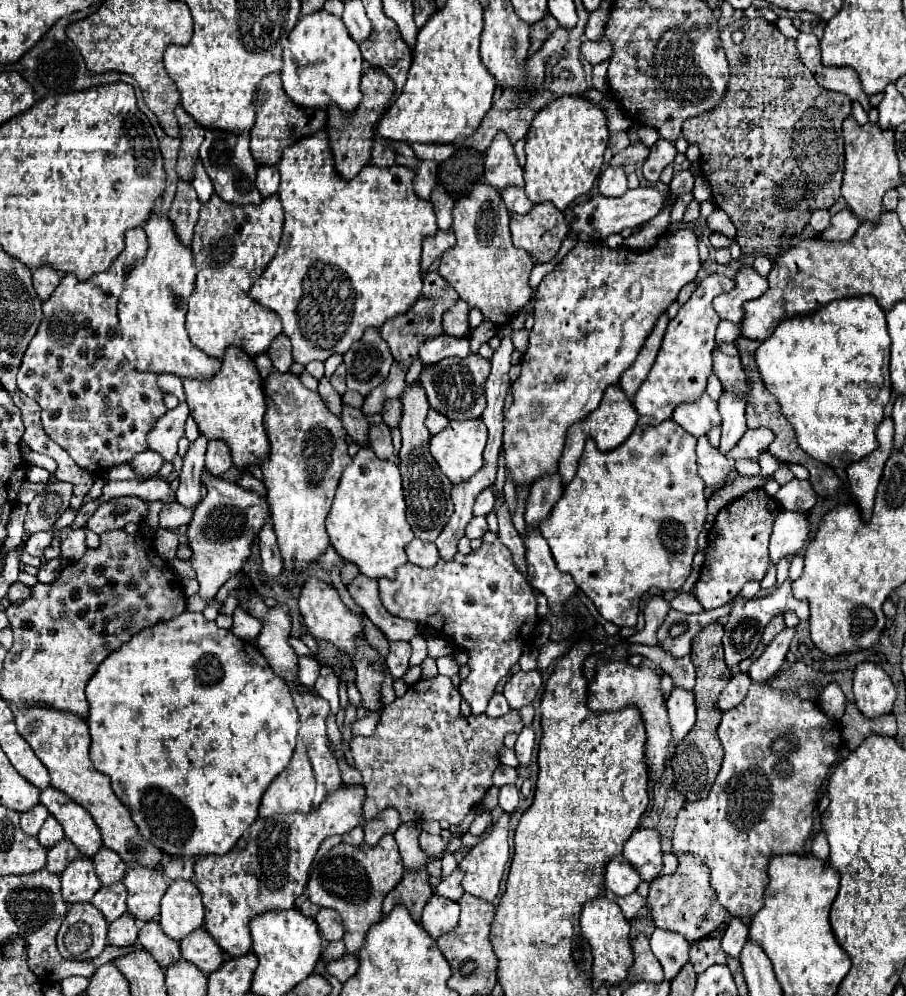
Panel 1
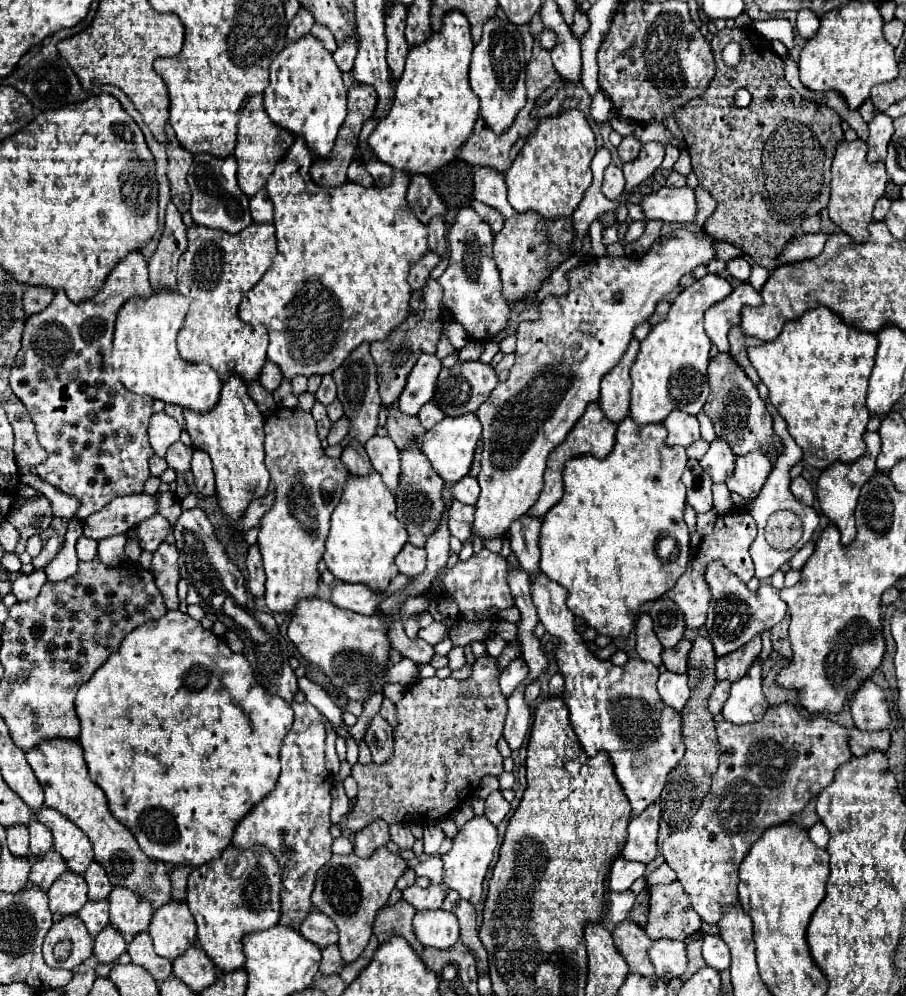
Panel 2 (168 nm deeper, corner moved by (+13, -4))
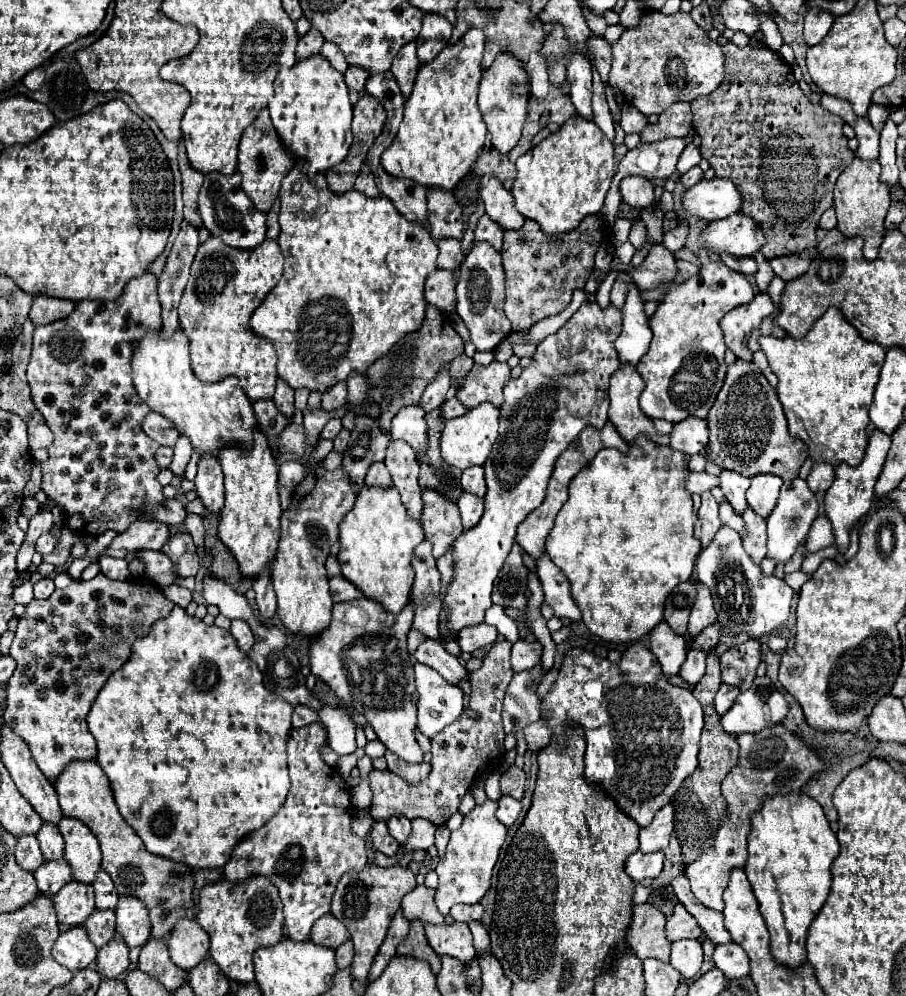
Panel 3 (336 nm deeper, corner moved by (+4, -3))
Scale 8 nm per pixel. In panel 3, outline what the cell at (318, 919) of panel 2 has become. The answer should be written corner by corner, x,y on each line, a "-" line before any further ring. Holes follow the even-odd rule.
326,914
322,918
318,918
318,922
314,922
312,930
310,930
310,940
326,946
326,948
338,948
340,944
344,944
350,938
348,930
342,926
340,920
336,920
332,914

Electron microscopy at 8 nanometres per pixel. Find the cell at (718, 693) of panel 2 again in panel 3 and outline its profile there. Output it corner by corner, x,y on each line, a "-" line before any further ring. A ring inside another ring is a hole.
722,684
720,690
718,690
718,694
716,694
716,700
714,700
714,704
716,704
716,712
718,712
720,716
722,716
724,712
728,712
730,706
734,704
734,700
736,700
738,694
740,694
740,688
738,688
738,686

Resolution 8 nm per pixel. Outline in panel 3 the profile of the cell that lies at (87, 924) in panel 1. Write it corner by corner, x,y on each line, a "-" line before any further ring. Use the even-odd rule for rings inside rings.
74,926
58,936
52,948
52,956
58,964
70,968
72,972
88,968
96,960
98,948
90,940
84,926

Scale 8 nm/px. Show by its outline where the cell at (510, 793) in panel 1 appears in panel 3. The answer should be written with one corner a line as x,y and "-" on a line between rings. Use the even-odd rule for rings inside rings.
502,796
498,800
498,810
496,810
496,818
506,824
506,826
512,826
518,816
520,816
520,810
522,810
522,804
510,796

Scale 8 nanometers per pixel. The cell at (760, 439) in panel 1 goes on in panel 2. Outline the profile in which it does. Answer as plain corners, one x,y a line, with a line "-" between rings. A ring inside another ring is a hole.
753,451
745,457
735,459
735,471
729,477
729,491
741,495
747,501
753,501
757,497
757,491
761,491
769,471
773,469
769,457
761,451

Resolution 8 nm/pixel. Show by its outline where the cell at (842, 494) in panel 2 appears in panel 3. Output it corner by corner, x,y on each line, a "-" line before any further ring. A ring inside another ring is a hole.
874,430
866,448
866,456
862,460
860,466
850,468
848,464
840,464
834,470
834,482
826,492
824,498
824,508
826,508
826,516
832,522
834,528
834,536
836,536
836,546
840,550
846,550
850,546
850,532
852,528
860,522
860,518
870,512
872,508
872,498
874,498
874,484
882,472
886,454
890,450
890,436
882,430

